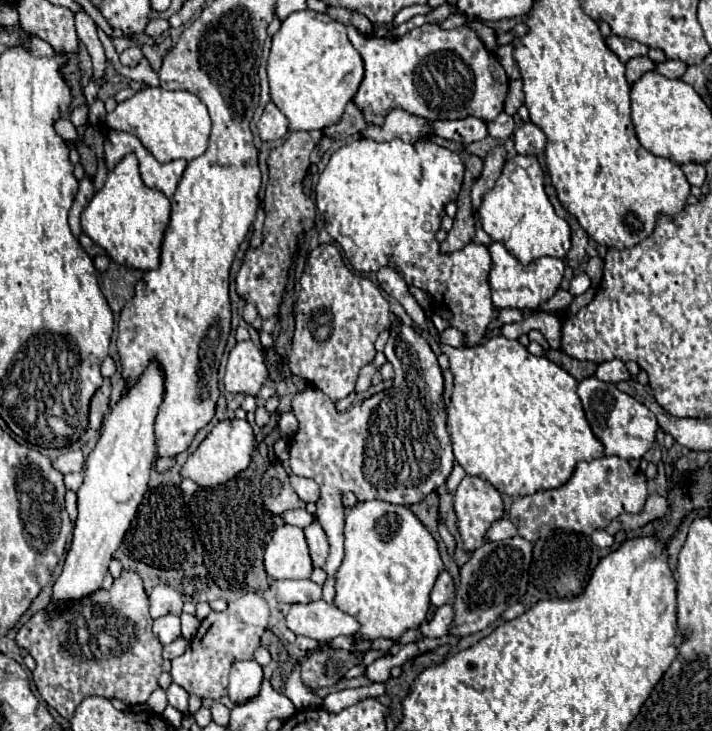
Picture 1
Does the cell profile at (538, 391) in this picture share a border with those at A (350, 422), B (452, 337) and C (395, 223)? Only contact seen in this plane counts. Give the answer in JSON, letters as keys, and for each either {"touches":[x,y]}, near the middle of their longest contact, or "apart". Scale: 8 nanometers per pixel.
{"A":{"touches":[449,436]},"B":{"touches":[451,345]},"C":{"touches":[477,343]}}

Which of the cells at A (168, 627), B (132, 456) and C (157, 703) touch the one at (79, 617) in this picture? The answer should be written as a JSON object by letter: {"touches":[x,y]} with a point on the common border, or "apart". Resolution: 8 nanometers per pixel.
{"A":{"touches":[154,634]},"B":{"touches":[77,598]},"C":{"touches":[151,693]}}

